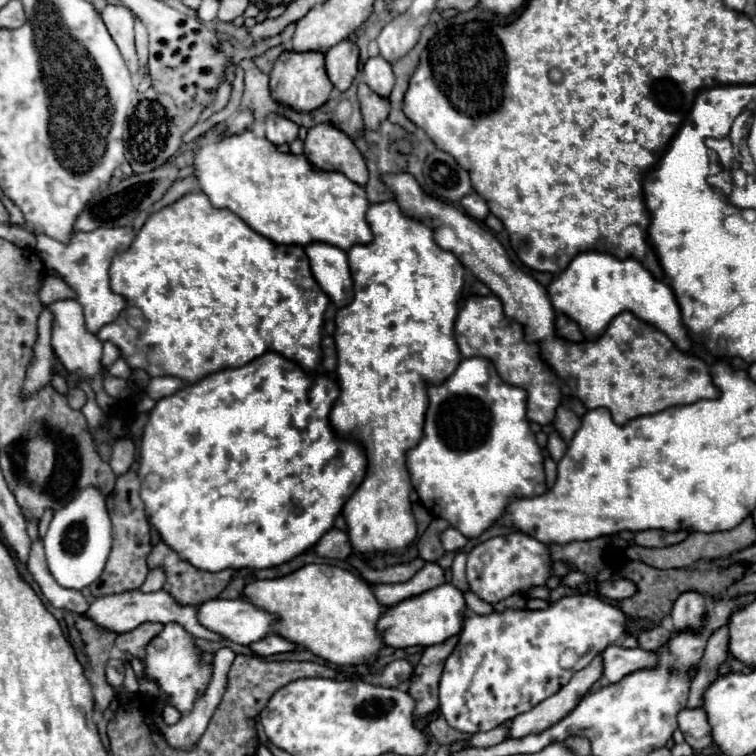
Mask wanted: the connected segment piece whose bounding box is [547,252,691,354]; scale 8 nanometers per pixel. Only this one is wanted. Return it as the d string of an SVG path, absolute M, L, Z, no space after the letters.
M581 252L571 264L549 284L549 298L557 312L575 320L587 340L597 340L605 332L605 324L617 316L617 312L633 312L641 320L649 320L655 328L661 328L681 352L689 354L691 334L683 326L679 304L673 296L673 290L655 280L647 268L635 258L619 260L605 252Z

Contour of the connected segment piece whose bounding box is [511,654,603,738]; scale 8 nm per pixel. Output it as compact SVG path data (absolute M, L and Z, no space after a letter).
M597 654L593 662L587 668L575 672L559 692L555 692L553 696L531 708L529 712L515 716L511 724L511 738L543 732L545 728L559 722L579 704L579 700L601 676L603 676L603 664L601 664L601 654Z

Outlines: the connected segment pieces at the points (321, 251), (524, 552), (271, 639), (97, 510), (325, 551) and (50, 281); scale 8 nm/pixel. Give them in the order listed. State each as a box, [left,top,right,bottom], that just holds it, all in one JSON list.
[[305,242,353,308],[467,532,551,604],[251,634,297,656],[43,488,111,590],[315,530,353,560],[39,276,73,306]]

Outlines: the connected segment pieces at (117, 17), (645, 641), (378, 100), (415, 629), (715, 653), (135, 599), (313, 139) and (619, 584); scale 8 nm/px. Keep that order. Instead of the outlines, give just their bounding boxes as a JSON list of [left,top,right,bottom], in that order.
[[101,2,139,74],[637,626,673,652],[357,84,391,130],[377,584,467,648],[689,626,729,708],[87,590,223,640],[305,124,367,184],[599,580,637,600]]

